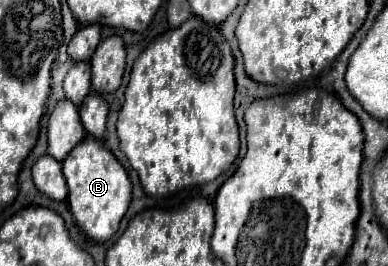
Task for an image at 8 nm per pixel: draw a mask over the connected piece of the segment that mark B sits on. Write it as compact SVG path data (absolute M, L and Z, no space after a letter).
M86 135L86 139L82 139L82 143L78 143L62 161L62 173L68 183L68 207L78 227L94 241L110 239L118 231L132 195L128 173L120 161L104 147L102 141Z

